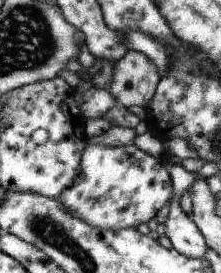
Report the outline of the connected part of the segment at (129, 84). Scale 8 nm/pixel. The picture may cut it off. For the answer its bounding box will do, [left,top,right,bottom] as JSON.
[110,50,161,108]

